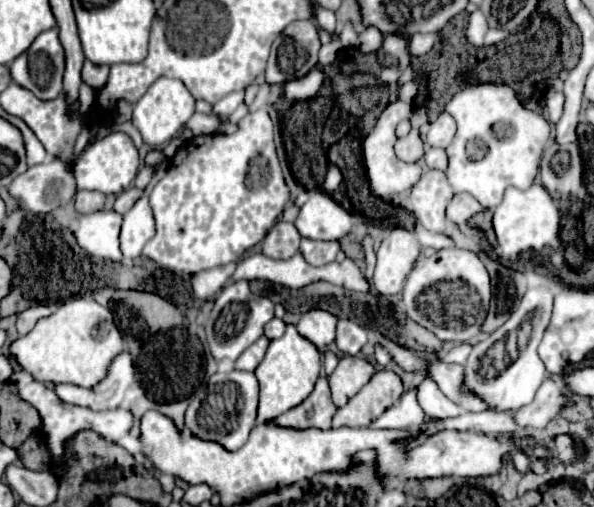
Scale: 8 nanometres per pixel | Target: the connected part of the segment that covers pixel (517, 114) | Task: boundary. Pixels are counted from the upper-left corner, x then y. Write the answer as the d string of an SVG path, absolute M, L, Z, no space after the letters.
M469 85L447 103L445 111L457 121L457 135L447 147L447 179L455 193L469 193L483 207L495 209L507 187L529 189L533 185L551 127L541 113L523 107L509 85Z

